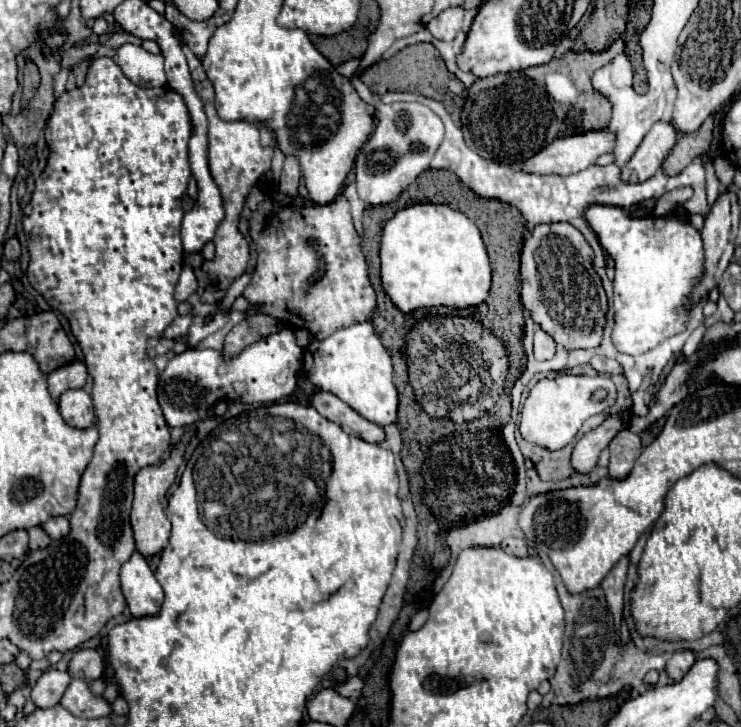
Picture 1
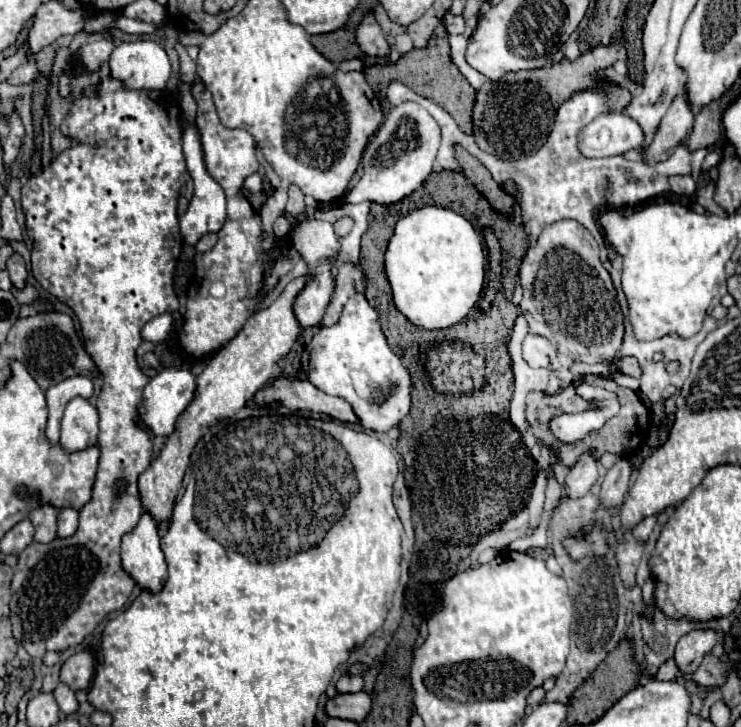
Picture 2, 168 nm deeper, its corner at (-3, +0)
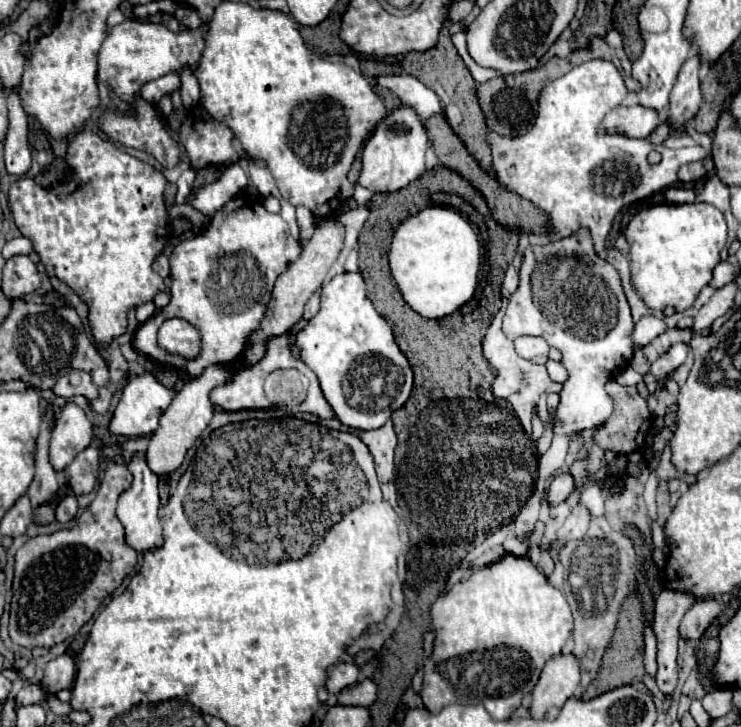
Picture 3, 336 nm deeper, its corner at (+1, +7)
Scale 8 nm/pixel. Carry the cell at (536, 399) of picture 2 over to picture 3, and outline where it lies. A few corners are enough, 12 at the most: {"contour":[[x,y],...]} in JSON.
{"contour":[[606,383],[616,409],[594,433],[614,453],[642,447],[650,413],[636,387]]}

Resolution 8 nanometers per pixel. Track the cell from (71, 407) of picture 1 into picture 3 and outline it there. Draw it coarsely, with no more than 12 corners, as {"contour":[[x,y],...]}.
{"contour":[[66,401],[50,439],[62,471],[94,433],[88,413]]}

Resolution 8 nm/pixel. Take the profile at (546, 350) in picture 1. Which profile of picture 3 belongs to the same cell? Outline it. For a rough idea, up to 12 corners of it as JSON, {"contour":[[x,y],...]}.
{"contour":[[542,337],[514,339],[516,353],[532,363],[548,361]]}

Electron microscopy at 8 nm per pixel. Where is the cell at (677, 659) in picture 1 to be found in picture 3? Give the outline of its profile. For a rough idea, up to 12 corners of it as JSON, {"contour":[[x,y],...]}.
{"contour":[[696,601],[682,619],[680,637],[698,641],[722,607]]}

